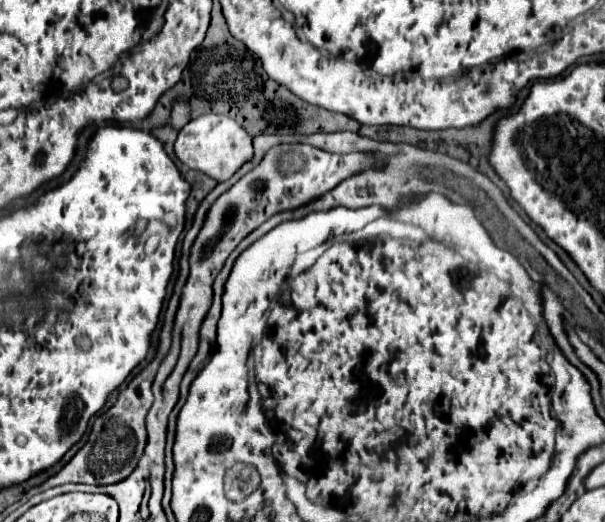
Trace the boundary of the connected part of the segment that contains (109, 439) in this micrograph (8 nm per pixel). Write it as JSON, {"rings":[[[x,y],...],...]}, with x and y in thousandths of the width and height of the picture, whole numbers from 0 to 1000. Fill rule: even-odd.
{"rings":[[[264,663],[261,682],[195,755],[195,766],[155,805],[152,828],[145,835],[142,854],[86,916],[79,916],[69,931],[56,935],[53,943],[73,943],[86,931],[96,927],[112,927],[112,923],[136,923],[136,927],[159,927],[159,931],[179,931],[202,923],[218,908],[218,900],[228,893],[228,881],[238,870],[238,854],[245,847],[241,835],[241,793],[255,770],[251,755],[251,732],[261,713],[261,701],[271,682],[271,663]]]}

